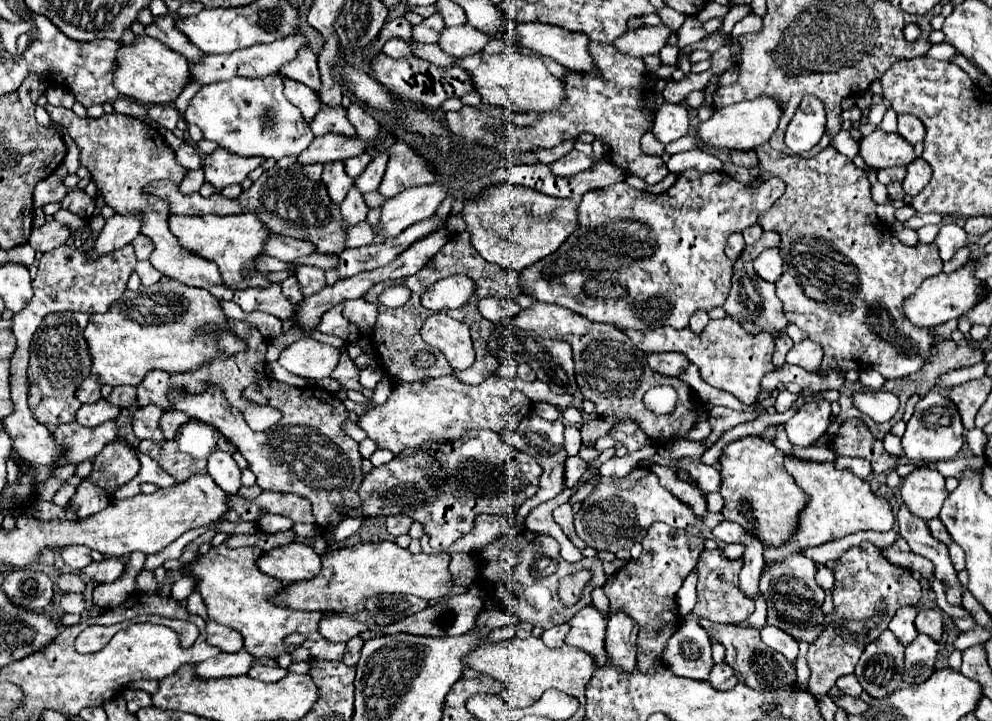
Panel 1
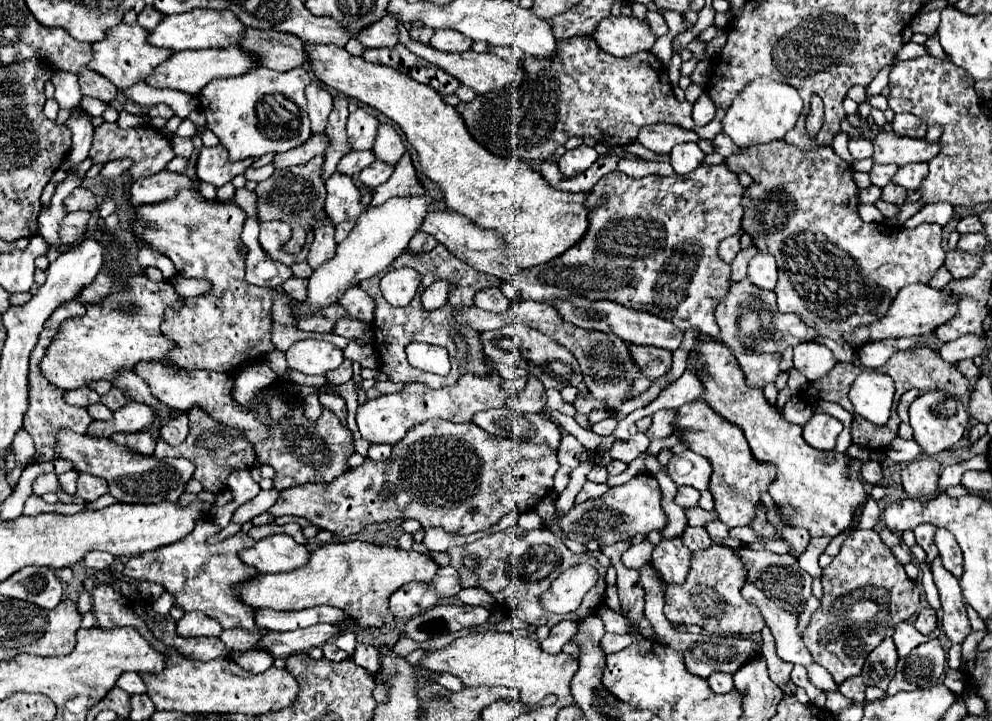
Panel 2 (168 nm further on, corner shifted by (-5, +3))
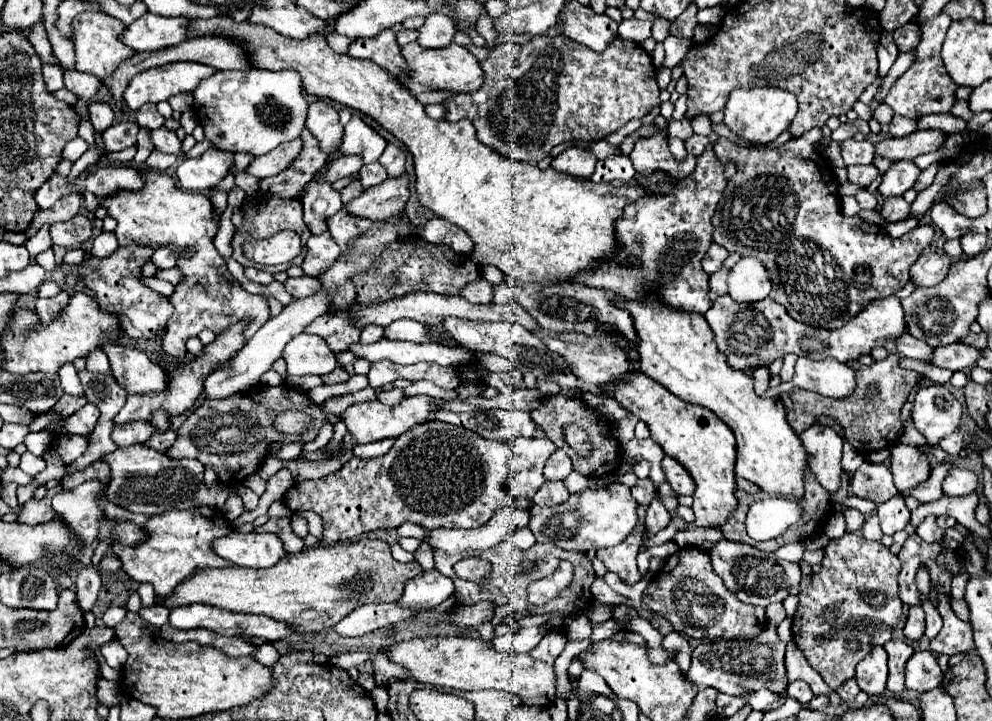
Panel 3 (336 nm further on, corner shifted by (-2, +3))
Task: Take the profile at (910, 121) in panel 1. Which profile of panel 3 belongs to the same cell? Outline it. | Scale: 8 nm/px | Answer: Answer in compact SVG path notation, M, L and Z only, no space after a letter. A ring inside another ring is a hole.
M894 116L890 122L892 136L908 136L914 130L916 130L916 120L910 120L906 116Z

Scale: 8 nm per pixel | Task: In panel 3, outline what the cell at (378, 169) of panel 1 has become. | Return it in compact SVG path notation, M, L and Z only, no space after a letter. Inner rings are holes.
M380 162L364 164L362 170L358 172L358 176L360 176L360 182L362 182L364 188L372 188L372 186L376 186L376 184L380 184L388 178L388 174L386 174L386 170Z

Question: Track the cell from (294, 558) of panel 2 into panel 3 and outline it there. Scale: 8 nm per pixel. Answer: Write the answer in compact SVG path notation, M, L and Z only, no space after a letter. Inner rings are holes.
M232 532L224 538L214 540L214 550L224 560L246 568L270 568L286 556L286 550L278 536L256 532Z

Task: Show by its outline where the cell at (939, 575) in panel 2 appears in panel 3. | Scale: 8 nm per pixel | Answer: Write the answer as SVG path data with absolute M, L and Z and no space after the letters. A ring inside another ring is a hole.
M938 590L938 612L942 614L944 626L938 632L936 638L930 640L930 650L934 654L958 654L958 652L970 652L974 648L972 642L972 626L968 622L962 622L950 604L950 596L942 594L942 590Z

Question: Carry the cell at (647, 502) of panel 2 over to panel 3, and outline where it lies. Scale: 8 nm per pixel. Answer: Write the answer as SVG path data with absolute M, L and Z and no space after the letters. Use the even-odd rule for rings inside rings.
M614 482L614 484L608 484L608 486L604 486L604 488L598 488L598 490L582 490L582 492L576 492L576 494L570 494L570 498L566 500L566 502L562 502L562 506L534 506L534 512L530 512L530 524L528 524L528 528L534 532L534 536L536 536L536 542L552 542L552 544L556 544L556 546L560 546L560 548L564 548L564 550L588 550L590 546L594 546L594 548L608 548L608 546L616 546L616 544L620 544L632 530L634 530L634 526L638 526L638 504L634 502L634 498L632 498L632 488L630 486L626 486L626 484L620 484L620 482Z

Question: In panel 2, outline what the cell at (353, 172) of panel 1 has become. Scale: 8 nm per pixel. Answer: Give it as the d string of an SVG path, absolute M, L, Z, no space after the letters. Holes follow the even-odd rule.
M351 150L345 158L341 158L337 170L341 174L351 176L351 174L359 174L365 166L369 166L373 162L375 162L375 154L371 150Z

